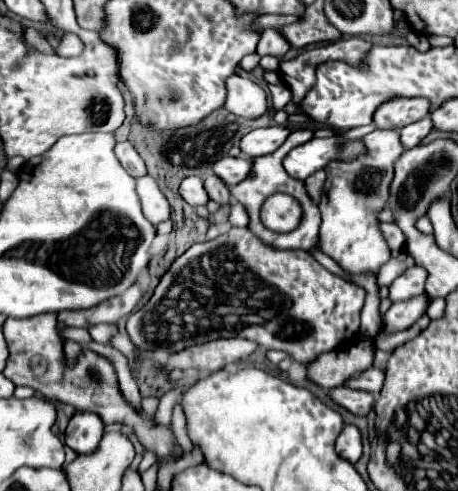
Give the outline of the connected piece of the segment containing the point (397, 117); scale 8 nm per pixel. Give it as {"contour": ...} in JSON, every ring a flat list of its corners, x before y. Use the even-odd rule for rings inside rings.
{"contour":[[392,97,374,113,378,129,402,129,430,113,430,101,424,97]]}

